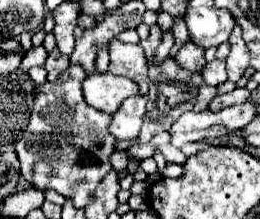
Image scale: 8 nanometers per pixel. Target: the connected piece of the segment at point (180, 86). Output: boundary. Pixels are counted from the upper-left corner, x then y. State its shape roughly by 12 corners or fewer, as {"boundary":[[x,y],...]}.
{"boundary":[[173,59],[149,67],[139,143],[185,111],[205,111],[217,87]]}

